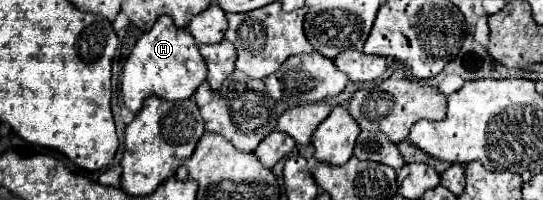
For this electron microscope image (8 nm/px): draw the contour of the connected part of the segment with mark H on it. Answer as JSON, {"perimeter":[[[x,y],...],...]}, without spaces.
{"perimeter":[[[160,16],[152,30],[140,36],[124,64],[120,84],[124,106],[138,114],[148,96],[158,96],[164,100],[188,100],[206,80],[206,72],[206,62],[202,60],[198,44],[190,32],[186,28],[174,26],[168,16]]]}

